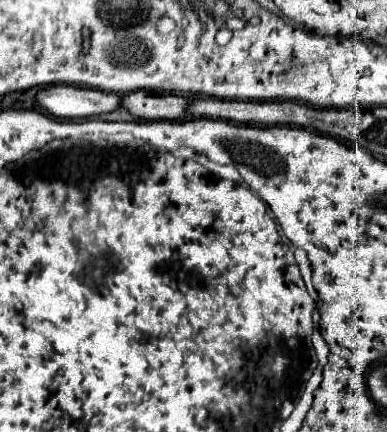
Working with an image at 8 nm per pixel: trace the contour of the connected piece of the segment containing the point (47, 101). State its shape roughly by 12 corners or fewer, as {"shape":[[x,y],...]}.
{"shape":[[51,86],[37,100],[57,118],[87,118],[119,108],[119,94]]}

